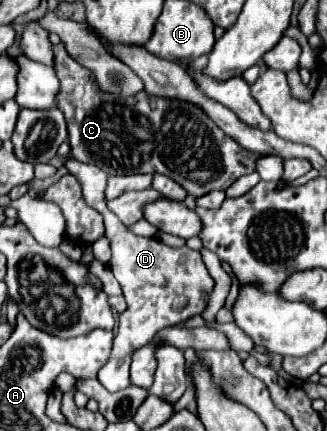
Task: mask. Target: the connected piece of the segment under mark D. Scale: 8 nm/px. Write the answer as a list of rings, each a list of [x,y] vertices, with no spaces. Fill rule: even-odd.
[[[69,158],[65,162],[65,168],[83,184],[85,202],[91,208],[95,208],[99,214],[103,214],[105,236],[111,240],[111,250],[113,250],[109,268],[119,280],[123,296],[127,300],[127,310],[119,316],[119,330],[113,338],[111,358],[97,374],[97,380],[103,384],[103,388],[107,388],[109,392],[119,392],[129,386],[131,354],[139,346],[149,344],[161,328],[181,324],[191,316],[199,316],[209,302],[215,280],[209,276],[207,266],[197,250],[191,250],[187,246],[171,248],[157,238],[143,238],[131,234],[119,222],[119,218],[107,208],[107,200],[103,194],[107,184],[107,174],[99,170],[99,166],[83,164],[77,162],[75,158]]]

